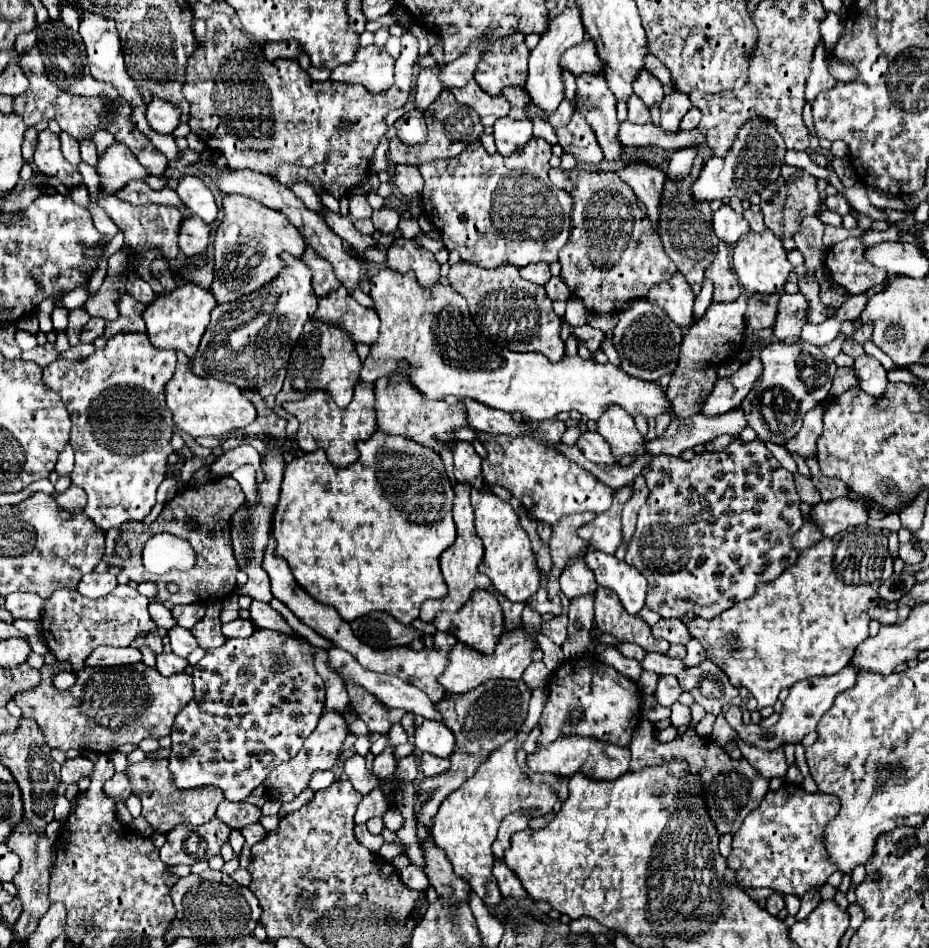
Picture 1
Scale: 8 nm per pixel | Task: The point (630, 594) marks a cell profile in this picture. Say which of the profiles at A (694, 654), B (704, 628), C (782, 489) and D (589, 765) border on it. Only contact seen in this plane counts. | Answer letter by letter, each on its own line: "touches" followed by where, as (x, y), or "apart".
A: apart
B: apart
C: touches (643, 575)
D: apart

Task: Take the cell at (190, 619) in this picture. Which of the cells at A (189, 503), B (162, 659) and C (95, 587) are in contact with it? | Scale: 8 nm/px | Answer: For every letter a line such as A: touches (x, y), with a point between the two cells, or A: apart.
A: touches (191, 603)
B: apart
C: apart

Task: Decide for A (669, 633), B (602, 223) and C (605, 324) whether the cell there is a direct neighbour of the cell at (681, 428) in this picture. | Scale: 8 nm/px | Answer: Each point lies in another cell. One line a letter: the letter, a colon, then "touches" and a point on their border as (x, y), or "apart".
A: apart
B: apart
C: apart

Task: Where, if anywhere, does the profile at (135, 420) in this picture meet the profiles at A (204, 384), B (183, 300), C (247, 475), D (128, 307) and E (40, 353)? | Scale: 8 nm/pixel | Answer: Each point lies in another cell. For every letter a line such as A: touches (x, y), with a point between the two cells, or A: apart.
A: touches (166, 403)
B: touches (158, 347)
C: apart
D: touches (127, 333)
E: touches (52, 361)

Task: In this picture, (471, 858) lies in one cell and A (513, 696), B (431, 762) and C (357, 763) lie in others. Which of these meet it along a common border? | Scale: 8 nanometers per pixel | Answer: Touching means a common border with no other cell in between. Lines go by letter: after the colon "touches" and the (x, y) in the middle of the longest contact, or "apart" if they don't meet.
A: touches (472, 775)
B: apart
C: apart

